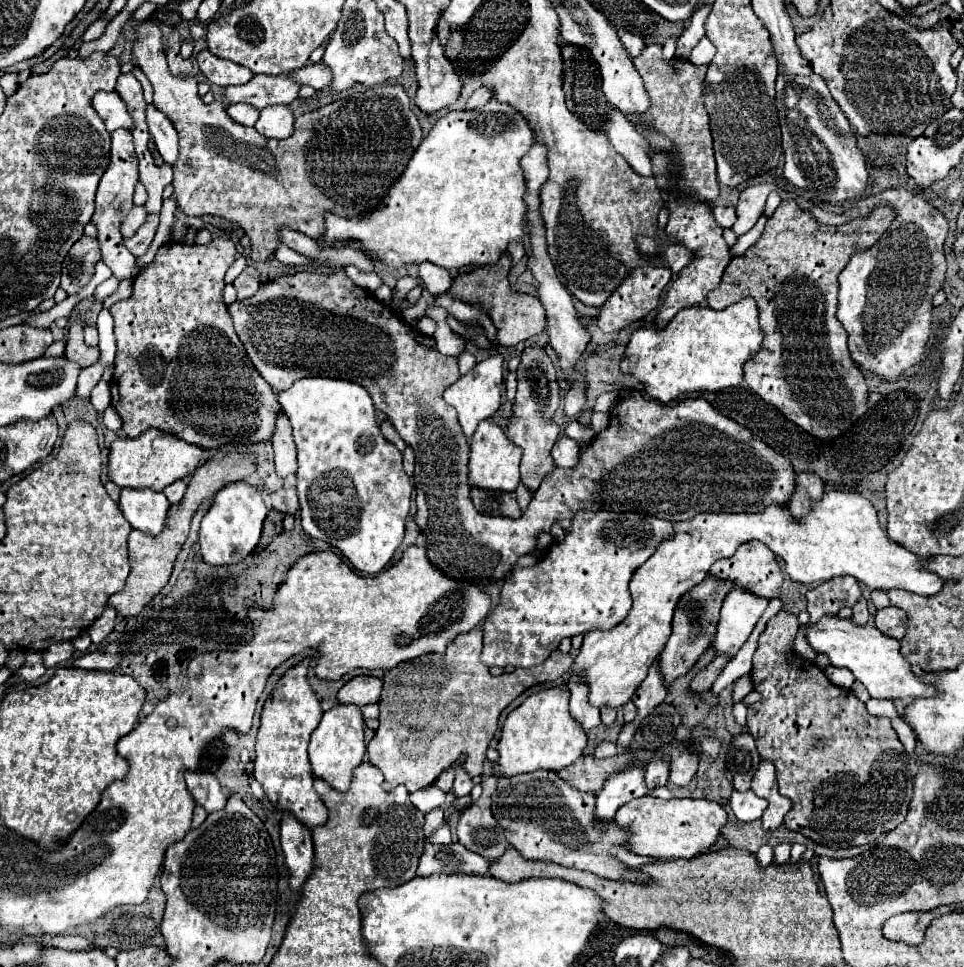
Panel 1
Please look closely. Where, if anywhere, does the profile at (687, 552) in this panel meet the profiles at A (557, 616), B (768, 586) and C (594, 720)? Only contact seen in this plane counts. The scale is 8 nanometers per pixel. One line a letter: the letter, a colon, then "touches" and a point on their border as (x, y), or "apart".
A: touches (630, 581)
B: touches (746, 543)
C: touches (587, 691)

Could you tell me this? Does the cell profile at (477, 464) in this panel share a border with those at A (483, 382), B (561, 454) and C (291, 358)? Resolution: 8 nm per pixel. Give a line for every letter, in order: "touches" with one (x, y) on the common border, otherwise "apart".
A: touches (478, 425)
B: apart
C: touches (517, 447)

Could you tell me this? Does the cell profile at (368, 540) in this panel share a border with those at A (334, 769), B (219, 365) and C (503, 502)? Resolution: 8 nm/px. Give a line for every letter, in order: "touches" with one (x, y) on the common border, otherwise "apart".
A: apart
B: touches (279, 402)
C: apart

